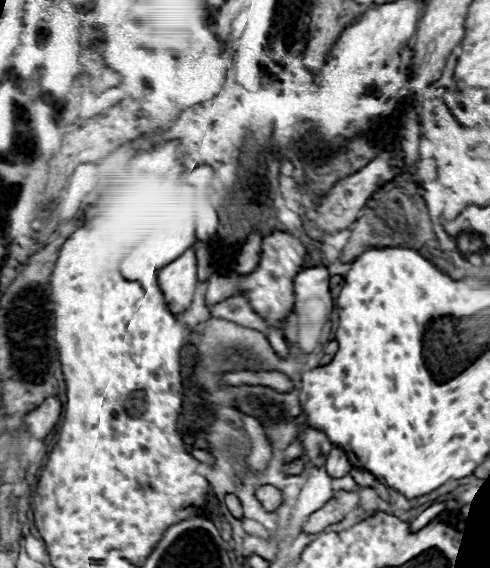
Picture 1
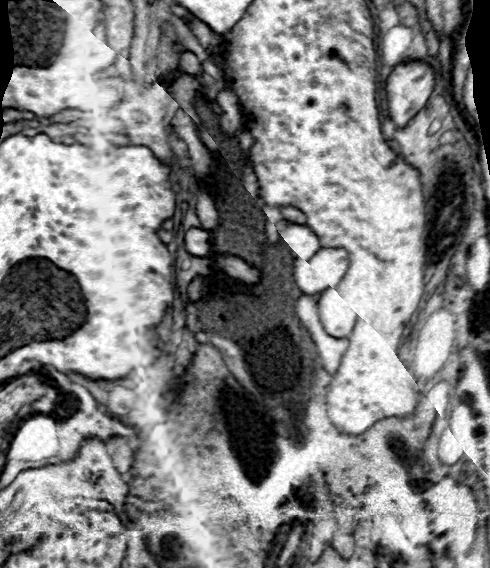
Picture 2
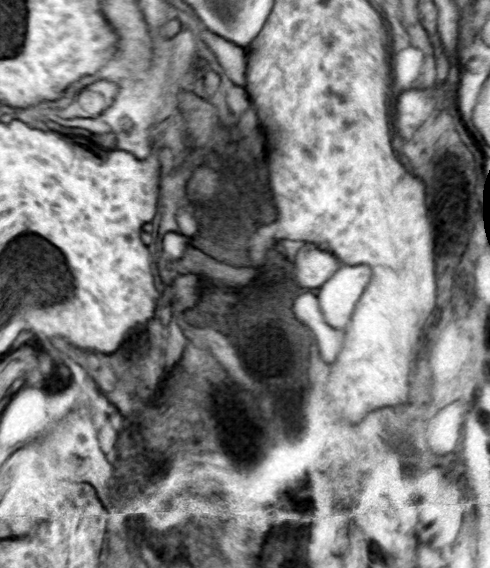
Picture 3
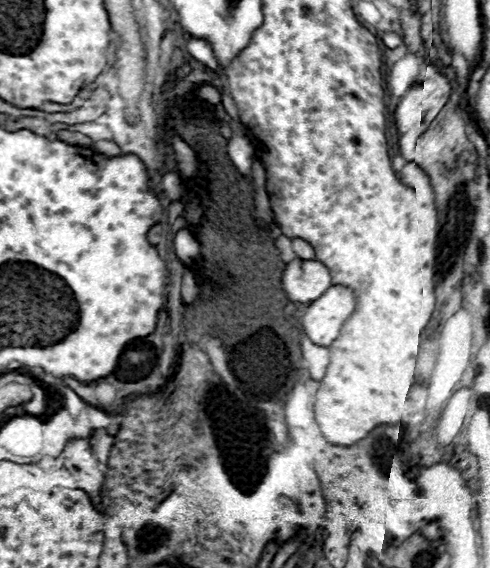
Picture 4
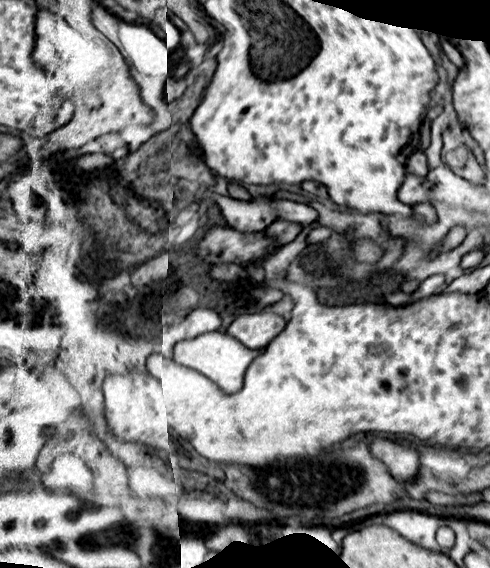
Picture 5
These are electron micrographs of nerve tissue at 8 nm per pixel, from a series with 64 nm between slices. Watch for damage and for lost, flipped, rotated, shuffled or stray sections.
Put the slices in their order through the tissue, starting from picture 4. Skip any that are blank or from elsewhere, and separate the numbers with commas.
4, 2, 3, 5, 1

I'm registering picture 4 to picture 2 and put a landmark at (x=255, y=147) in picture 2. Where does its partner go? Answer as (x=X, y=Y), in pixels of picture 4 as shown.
(x=269, y=182)

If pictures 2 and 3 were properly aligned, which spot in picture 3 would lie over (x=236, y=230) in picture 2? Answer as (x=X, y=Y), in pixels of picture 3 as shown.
(x=219, y=236)

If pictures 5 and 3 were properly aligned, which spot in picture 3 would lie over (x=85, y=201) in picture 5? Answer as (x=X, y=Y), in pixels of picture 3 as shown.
(x=164, y=451)

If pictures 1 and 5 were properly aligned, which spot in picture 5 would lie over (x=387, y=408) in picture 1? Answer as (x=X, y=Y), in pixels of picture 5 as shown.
(x=356, y=108)

